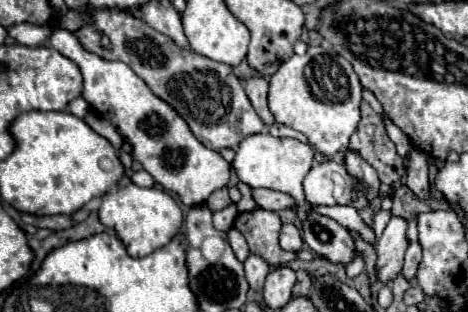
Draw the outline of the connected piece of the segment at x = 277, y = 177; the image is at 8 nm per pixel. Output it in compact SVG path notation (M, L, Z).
M269 132L253 134L245 138L239 148L235 150L233 168L241 182L249 184L251 188L271 188L279 192L291 194L298 202L297 216L301 221L307 220L307 201L303 190L303 178L315 164L315 148L309 142L301 142L295 138L275 138Z

